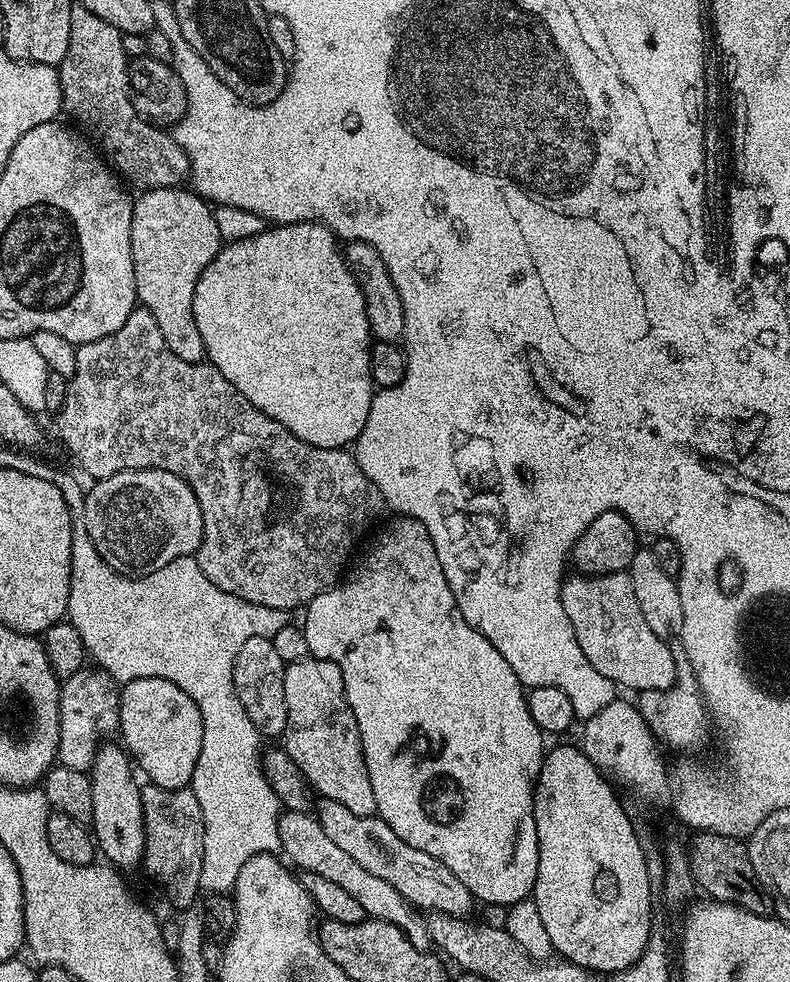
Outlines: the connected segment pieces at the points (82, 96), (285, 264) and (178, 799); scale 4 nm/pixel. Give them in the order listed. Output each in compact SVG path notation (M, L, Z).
M73 7L70 46L66 46L66 58L58 65L63 111L77 120L75 123L91 137L103 159L136 190L183 185L190 176L188 156L173 135L167 136L163 127L149 124L134 110L128 89L128 61L117 28L102 22L90 10Z
M309 222L306 224L278 224L268 226L252 237L242 238L225 243L221 247L220 253L202 270L198 278L198 286L194 286L194 322L198 326L198 334L202 334L204 343L204 354L207 363L213 364L262 414L274 418L290 434L294 434L302 442L310 442L310 446L319 448L343 448L355 445L358 434L362 434L362 426L366 426L366 417L370 415L370 402L374 395L374 385L370 374L370 354L374 337L372 327L366 314L366 298L358 286L358 282L352 276L352 271L348 268L348 263L344 261L343 251L337 250L338 237L336 233L329 230L324 224L319 222Z
M151 782L145 783L140 790L142 798L142 814L144 815L144 858L142 861L143 871L148 871L154 879L160 883L162 891L168 895L168 900L176 908L188 908L196 900L196 895L201 895L200 879L202 878L202 850L204 849L204 819L202 818L202 806L198 806L198 798L194 798L191 787L187 788L163 788Z

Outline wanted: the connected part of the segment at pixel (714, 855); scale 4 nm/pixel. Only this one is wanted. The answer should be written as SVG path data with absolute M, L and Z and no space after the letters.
M696 832L693 837L692 844L690 843L692 875L705 897L733 904L759 916L773 915L772 899L754 874L748 845L744 840L735 840L733 836L723 836L717 832Z

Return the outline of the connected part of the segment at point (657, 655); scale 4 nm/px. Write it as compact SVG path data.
M627 572L605 576L569 575L560 586L560 597L566 618L570 618L570 626L574 626L578 646L582 646L584 663L593 673L606 674L613 684L621 689L633 688L632 692L636 694L646 690L666 690L676 682L669 641L658 638L658 634L650 630L650 625L642 616L642 606L638 606L638 598L634 598L634 582Z

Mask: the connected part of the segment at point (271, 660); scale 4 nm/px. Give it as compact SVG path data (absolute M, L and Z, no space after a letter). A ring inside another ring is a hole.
M255 636L242 642L242 650L238 650L238 658L234 658L234 690L238 694L238 702L242 702L246 714L250 714L250 722L259 730L261 737L283 737L286 730L286 682L284 669L286 665L274 651L271 639L267 636Z

